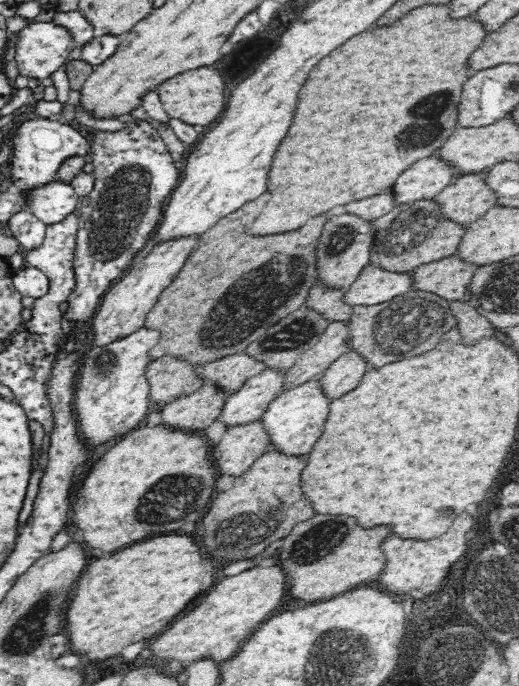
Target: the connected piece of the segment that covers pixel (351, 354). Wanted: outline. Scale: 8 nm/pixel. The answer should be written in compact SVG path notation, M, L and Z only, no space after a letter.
M352 348L325 370L322 384L330 398L335 399L354 390L370 368L368 357L357 348Z

